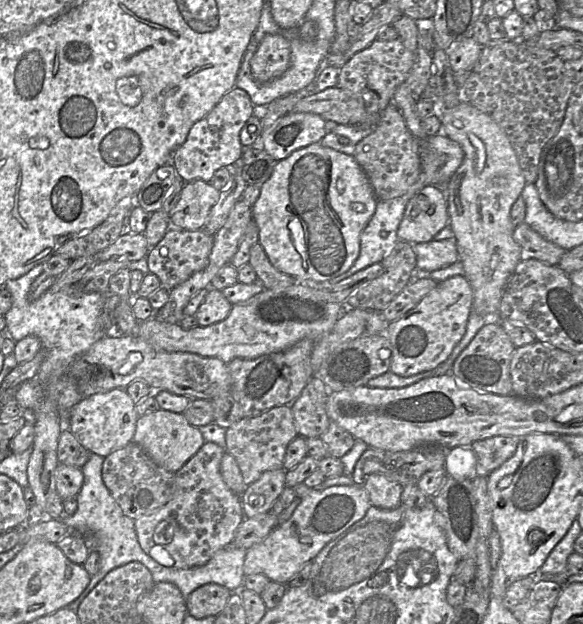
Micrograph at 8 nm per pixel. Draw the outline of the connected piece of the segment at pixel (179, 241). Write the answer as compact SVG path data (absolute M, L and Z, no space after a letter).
M170 227L146 256L149 272L159 278L162 288L171 290L207 266L213 241L214 236L207 234L203 229L189 231Z

